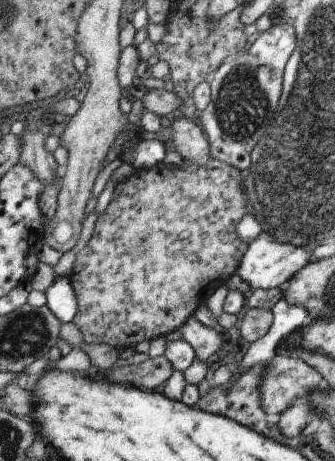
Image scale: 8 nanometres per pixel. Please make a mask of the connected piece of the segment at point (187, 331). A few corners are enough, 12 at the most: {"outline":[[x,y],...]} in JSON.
{"outline":[[194,317],[180,327],[182,341],[204,363],[224,341]]}

